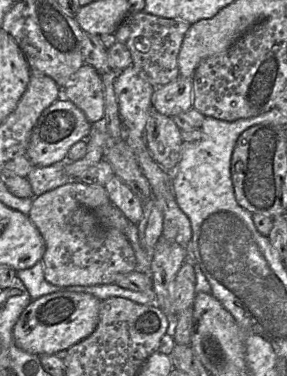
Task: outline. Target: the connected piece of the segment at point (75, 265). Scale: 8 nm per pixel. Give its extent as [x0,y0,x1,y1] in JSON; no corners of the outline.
[28,181,137,286]

